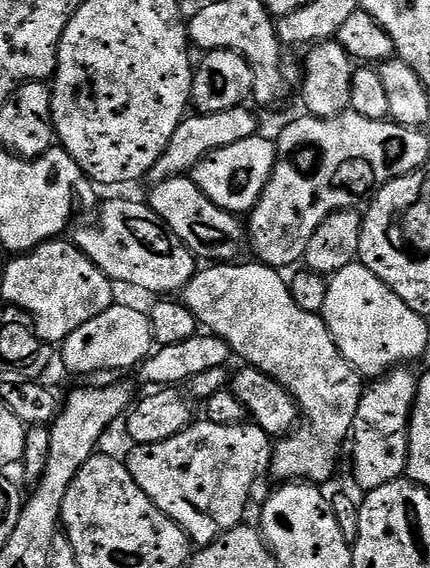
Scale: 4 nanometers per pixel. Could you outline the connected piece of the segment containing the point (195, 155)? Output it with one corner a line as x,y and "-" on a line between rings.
243,104
230,107
230,111
213,113
196,111
185,116
174,131
174,135
170,135
170,143
166,143
166,151
162,151
158,163
154,163
154,167
148,169
147,184
153,187
171,177
191,174
203,157
209,157
222,147
230,147
230,143
242,143
242,139
257,136
256,117
248,108
247,104

